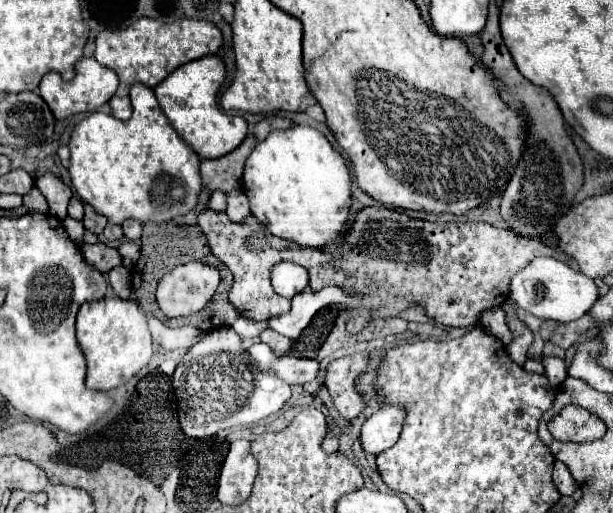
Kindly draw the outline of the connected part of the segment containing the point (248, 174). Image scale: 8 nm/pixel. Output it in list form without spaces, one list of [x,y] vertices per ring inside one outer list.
[[[292,126],[288,130],[274,130],[262,144],[258,144],[244,168],[244,192],[250,200],[252,214],[278,238],[296,242],[306,248],[336,246],[340,234],[346,232],[346,222],[352,206],[352,178],[346,160],[332,148],[328,138],[312,126]]]

